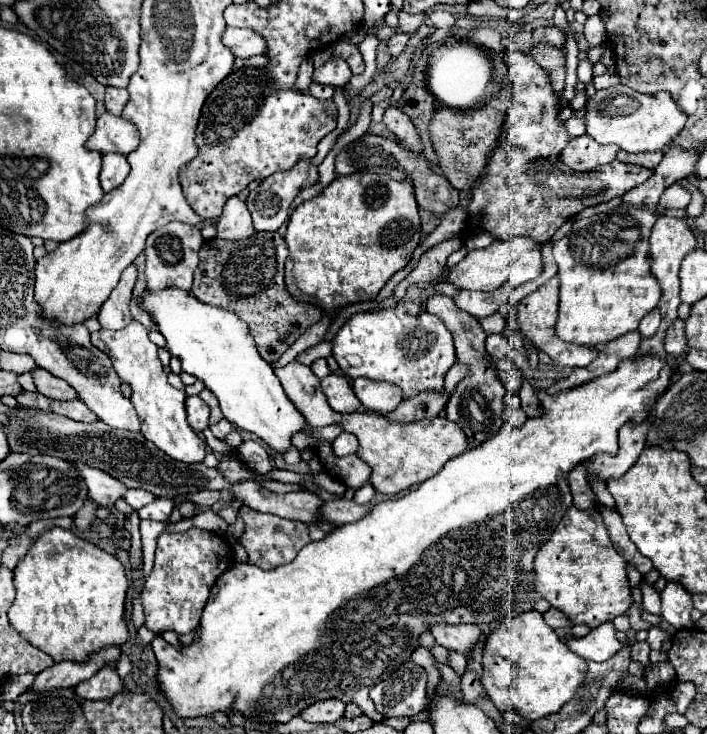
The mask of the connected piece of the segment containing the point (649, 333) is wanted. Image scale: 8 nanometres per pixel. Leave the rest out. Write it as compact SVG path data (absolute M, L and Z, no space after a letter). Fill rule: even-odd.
M653 309L651 313L647 313L643 319L641 319L641 323L639 323L639 333L641 333L641 337L643 339L647 339L647 337L653 337L655 333L657 333L657 329L659 329L659 323L661 323L661 317L659 317L659 311L657 309Z

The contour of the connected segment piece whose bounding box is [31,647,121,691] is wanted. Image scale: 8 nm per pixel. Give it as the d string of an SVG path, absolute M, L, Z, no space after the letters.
M107 647L95 655L91 655L91 659L87 663L73 663L73 661L65 661L65 663L57 663L45 671L41 671L31 689L33 691L53 691L53 689L67 689L67 687L75 687L77 683L89 679L93 673L99 671L99 667L103 667L107 661L117 663L121 651L115 647Z

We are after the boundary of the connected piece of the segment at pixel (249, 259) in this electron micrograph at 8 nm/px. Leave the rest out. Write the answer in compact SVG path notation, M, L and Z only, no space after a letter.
M253 233L243 241L211 239L199 251L199 267L191 293L203 303L229 309L247 321L257 349L267 363L277 361L283 351L295 343L325 311L311 303L301 303L287 291L283 267L287 259L285 239L275 233Z

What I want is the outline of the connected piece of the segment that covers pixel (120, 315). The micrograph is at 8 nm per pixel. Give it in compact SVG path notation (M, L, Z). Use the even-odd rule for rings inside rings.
M129 265L123 275L119 285L113 289L109 299L103 303L101 313L99 313L99 323L103 329L125 329L131 321L133 315L129 311L129 301L133 297L133 285L137 281L137 267Z

